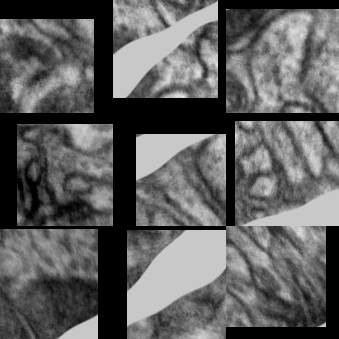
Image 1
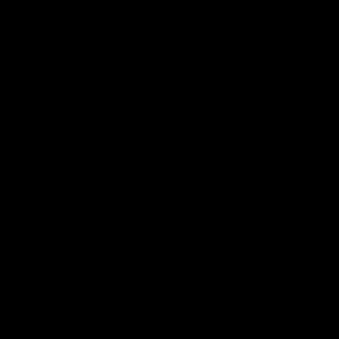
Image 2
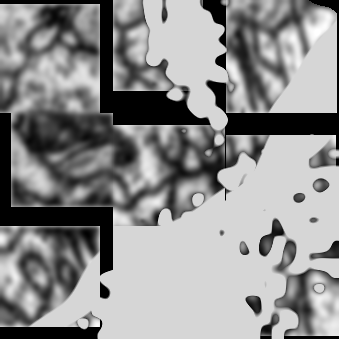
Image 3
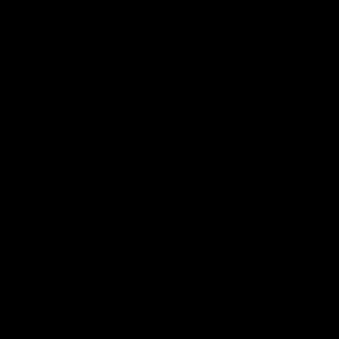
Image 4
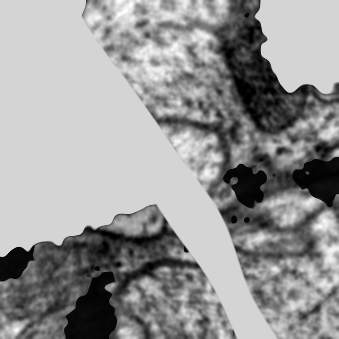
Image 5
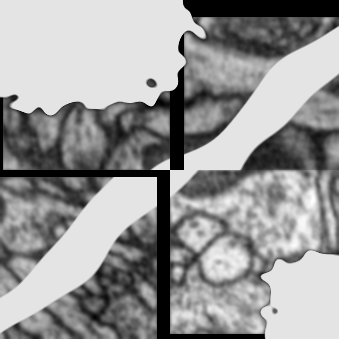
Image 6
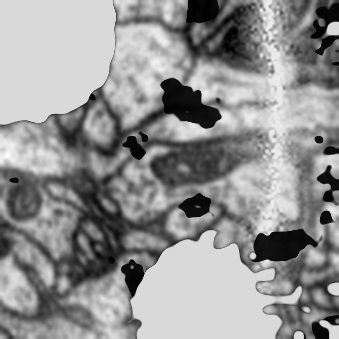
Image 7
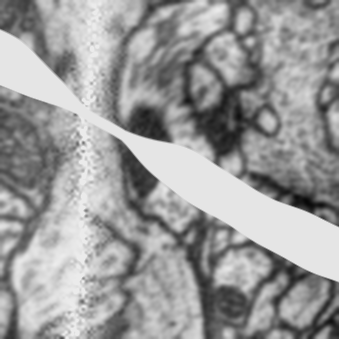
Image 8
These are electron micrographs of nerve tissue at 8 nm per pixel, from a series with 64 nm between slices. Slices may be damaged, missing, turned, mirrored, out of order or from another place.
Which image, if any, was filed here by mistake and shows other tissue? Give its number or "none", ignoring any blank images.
5

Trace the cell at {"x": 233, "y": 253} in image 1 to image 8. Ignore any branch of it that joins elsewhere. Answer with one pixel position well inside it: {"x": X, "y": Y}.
{"x": 223, "y": 53}

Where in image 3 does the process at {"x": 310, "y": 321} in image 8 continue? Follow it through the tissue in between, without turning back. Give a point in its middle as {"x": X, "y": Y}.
{"x": 319, "y": 23}

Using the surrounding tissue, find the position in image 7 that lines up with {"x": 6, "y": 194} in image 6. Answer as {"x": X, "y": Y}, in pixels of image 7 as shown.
{"x": 43, "y": 192}

